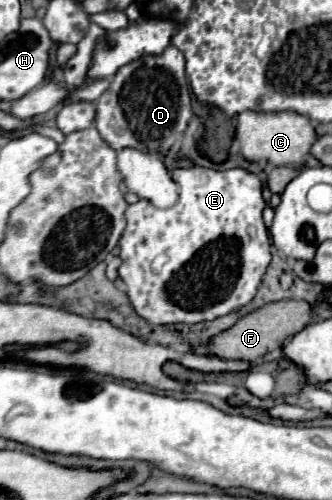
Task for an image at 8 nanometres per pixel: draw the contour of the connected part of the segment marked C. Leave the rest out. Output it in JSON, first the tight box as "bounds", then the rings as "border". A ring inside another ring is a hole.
{"bounds":[236,111,316,167],"border":[[[244,111],[236,115],[236,139],[240,143],[240,153],[246,161],[252,163],[272,163],[276,167],[296,167],[304,161],[304,157],[310,153],[312,143],[316,141],[314,127],[308,117],[282,111],[282,113],[256,113],[256,111]]]}

